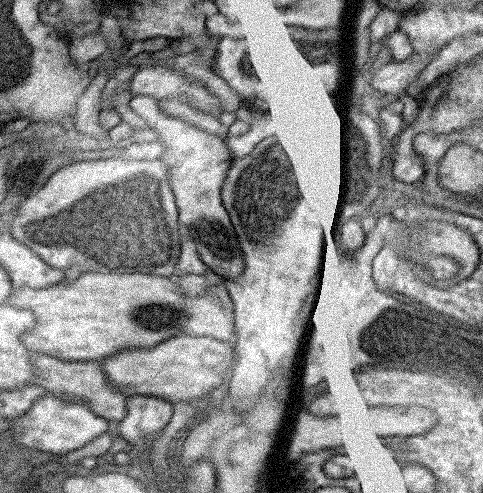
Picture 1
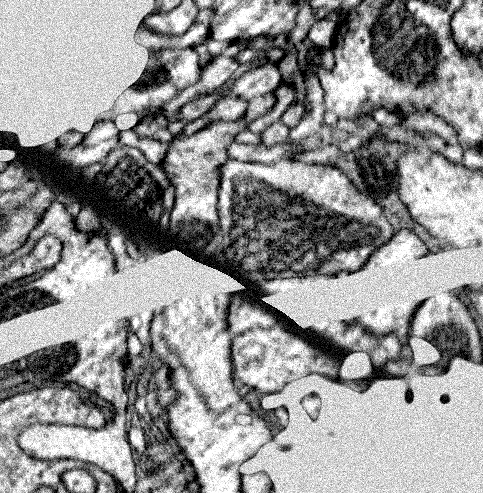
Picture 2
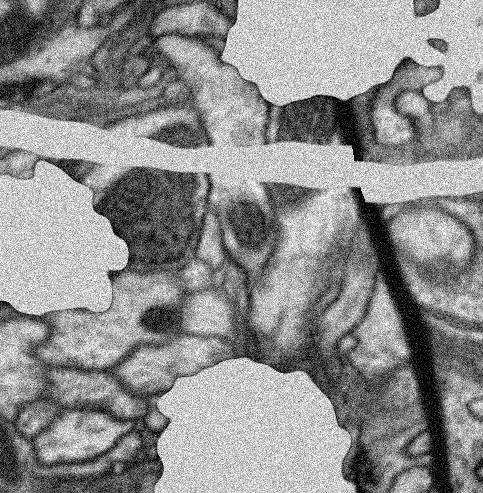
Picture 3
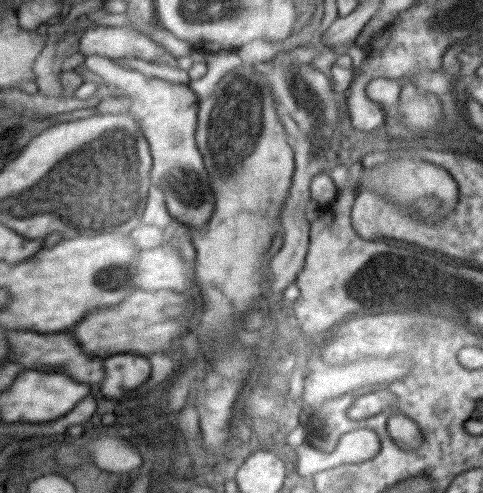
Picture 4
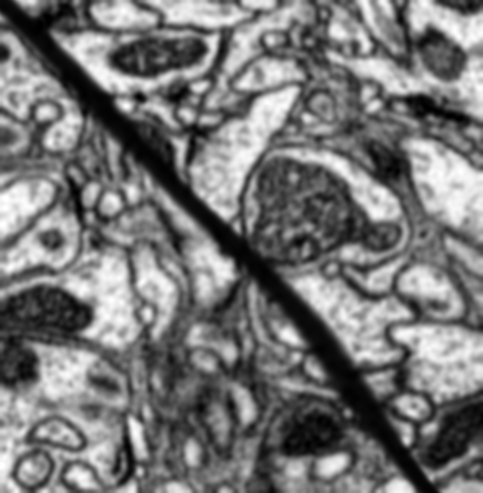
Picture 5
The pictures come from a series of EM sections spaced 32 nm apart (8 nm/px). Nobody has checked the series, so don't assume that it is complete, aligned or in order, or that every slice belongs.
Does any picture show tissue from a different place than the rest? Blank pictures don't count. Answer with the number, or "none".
none

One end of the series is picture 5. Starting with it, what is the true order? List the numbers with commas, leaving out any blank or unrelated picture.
5, 3, 4, 1, 2

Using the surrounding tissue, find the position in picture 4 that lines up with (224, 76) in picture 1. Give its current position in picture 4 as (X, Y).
(167, 26)

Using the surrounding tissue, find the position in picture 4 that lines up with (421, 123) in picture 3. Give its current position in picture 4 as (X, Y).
(391, 108)

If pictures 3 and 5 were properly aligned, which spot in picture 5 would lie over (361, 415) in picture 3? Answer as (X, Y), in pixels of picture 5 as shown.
(125, 397)

